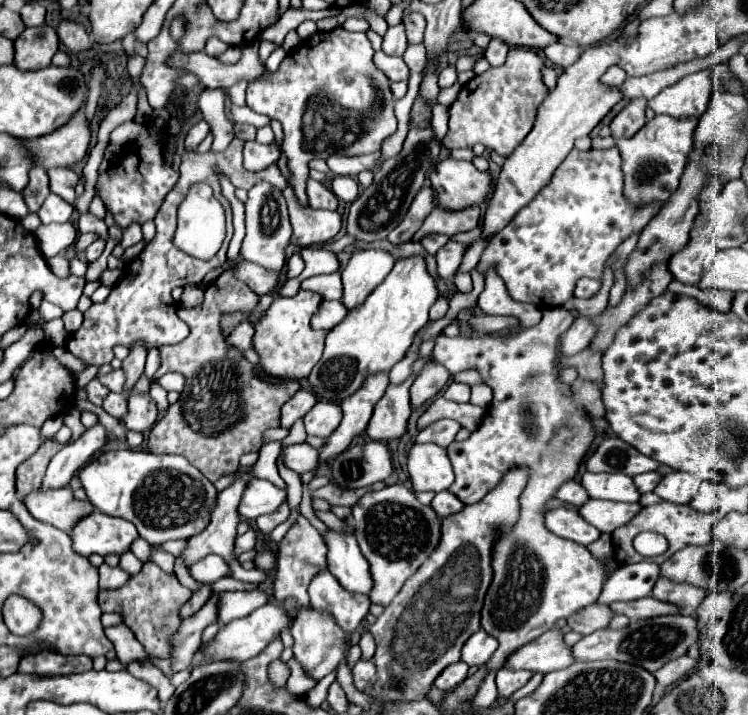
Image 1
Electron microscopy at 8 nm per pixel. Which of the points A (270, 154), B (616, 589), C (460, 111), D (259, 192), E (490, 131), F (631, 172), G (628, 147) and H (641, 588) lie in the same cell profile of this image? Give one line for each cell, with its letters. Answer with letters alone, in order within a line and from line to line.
A
B H
C E
D
F G

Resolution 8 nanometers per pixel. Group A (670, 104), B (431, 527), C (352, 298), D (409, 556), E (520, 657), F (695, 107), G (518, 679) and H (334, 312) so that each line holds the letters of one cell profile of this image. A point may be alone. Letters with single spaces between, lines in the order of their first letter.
A F
B D
C
E
G
H

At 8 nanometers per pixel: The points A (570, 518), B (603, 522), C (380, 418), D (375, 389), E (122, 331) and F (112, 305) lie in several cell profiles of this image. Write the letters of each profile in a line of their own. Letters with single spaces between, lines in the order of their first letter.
A
B
C
D
E F

